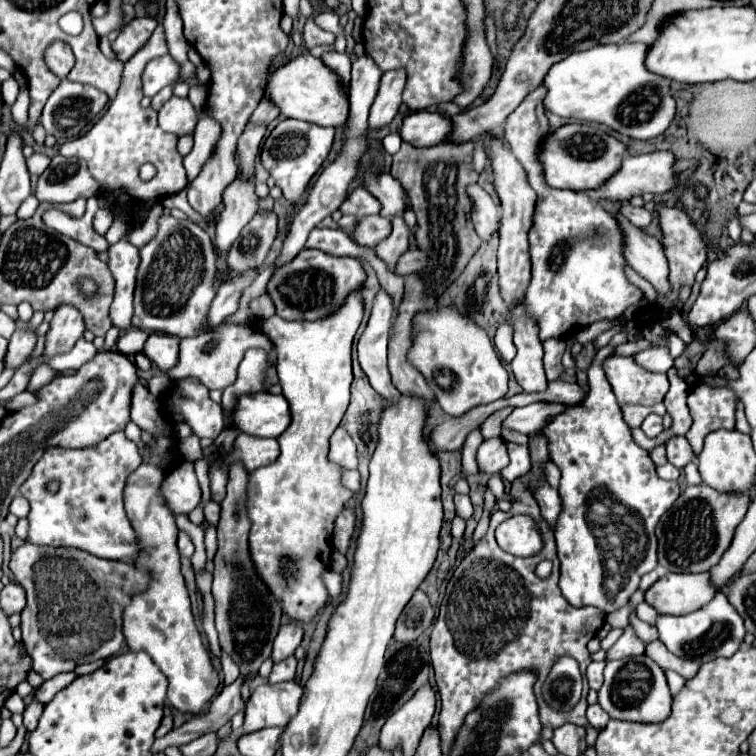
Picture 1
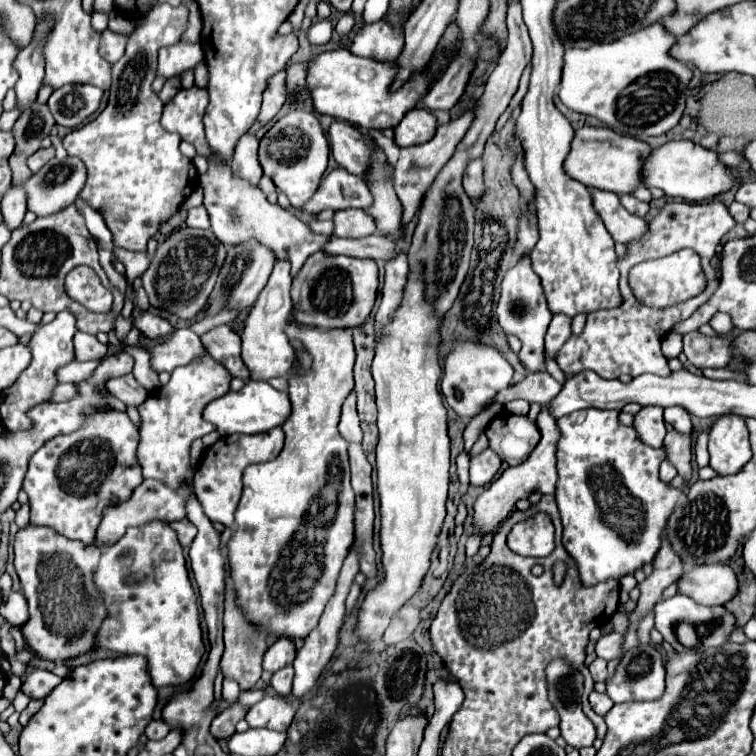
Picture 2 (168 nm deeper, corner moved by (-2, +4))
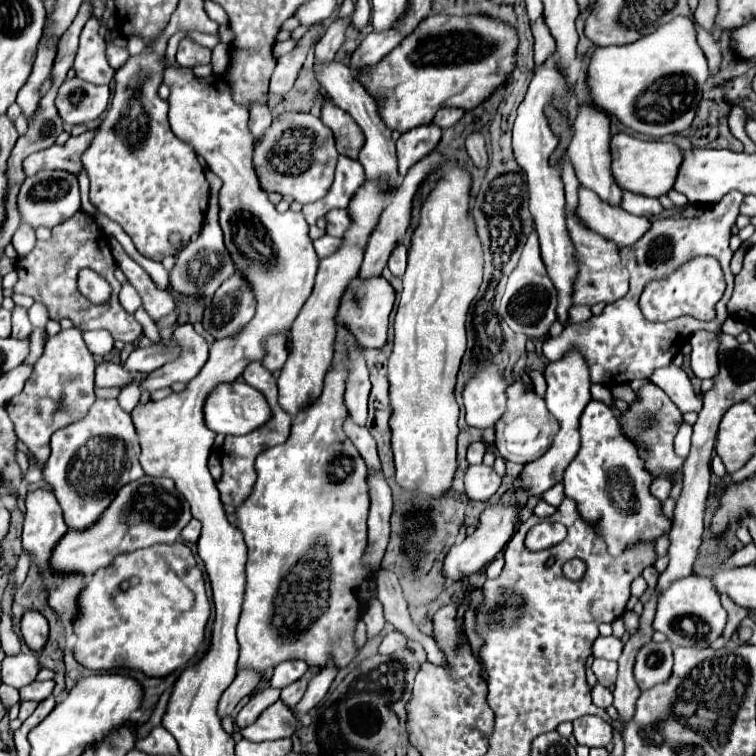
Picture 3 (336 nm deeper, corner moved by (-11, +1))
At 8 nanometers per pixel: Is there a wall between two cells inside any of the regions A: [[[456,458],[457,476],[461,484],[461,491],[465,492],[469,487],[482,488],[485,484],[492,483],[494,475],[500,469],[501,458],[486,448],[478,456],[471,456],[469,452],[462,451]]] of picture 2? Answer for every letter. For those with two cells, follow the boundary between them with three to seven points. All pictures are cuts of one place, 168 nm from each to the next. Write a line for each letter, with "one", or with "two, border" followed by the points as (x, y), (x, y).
A: two, border (471, 457), (468, 462), (469, 486)

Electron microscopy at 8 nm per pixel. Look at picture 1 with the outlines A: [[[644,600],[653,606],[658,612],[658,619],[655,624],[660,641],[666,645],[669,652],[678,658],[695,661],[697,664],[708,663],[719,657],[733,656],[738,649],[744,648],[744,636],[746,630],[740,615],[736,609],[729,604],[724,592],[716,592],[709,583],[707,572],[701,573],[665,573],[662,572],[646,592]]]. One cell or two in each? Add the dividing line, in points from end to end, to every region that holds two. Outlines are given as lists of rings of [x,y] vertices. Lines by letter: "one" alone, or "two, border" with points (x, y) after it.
A: two, border (717, 592), (696, 609), (682, 615), (658, 615)

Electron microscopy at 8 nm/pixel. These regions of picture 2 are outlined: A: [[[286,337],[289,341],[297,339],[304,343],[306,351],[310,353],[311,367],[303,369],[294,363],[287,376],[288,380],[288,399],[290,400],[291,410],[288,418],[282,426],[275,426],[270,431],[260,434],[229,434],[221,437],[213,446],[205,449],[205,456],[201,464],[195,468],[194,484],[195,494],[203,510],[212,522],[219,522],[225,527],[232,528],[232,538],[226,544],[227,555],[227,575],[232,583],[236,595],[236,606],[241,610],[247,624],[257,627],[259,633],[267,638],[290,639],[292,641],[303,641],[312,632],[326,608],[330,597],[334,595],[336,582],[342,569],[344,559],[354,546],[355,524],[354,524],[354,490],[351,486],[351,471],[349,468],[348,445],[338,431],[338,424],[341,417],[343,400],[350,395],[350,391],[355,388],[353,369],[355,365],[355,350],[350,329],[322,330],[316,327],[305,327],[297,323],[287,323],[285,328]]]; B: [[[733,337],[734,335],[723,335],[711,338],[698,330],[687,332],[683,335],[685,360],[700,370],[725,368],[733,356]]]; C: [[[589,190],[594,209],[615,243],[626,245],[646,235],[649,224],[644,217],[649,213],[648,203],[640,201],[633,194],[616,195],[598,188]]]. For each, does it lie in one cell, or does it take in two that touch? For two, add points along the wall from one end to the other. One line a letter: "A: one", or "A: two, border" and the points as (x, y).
A: two, border (281, 426), (284, 441), (277, 456), (251, 463), (242, 472), (241, 496), (232, 528)
B: one
C: two, border (619, 195), (619, 201), (629, 211), (643, 217)

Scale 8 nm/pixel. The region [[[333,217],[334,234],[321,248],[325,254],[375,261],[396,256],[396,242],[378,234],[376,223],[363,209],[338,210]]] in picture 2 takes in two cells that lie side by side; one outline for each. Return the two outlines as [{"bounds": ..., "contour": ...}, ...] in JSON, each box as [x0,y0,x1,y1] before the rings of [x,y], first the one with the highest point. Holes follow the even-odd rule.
[{"bounds":[333,209,377,239],"contour":[[[363,209],[338,210],[333,217],[333,236],[356,239],[377,233],[376,223]]]},{"bounds":[322,233,397,261],"contour":[[[374,233],[363,238],[339,238],[331,235],[322,246],[325,254],[351,258],[371,258],[375,261],[390,260],[397,254],[396,242]]]}]

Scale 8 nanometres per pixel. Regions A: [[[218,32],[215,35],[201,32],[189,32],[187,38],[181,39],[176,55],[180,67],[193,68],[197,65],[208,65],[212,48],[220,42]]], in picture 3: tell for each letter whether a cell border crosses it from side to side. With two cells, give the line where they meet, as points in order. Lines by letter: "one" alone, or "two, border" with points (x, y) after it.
A: two, border (187, 38), (199, 44), (211, 48)

